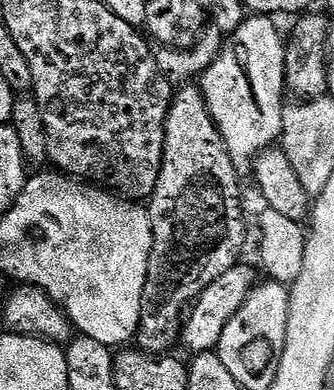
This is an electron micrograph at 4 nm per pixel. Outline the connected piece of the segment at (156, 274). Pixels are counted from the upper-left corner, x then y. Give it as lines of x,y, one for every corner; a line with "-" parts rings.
184,84
175,92
166,120
166,142
160,179
148,201
152,223
152,255
148,263
146,291
142,296
140,323
136,334
137,348
148,354
166,355
174,344
179,344
184,314
193,306
205,289
224,271
239,264
242,248
246,245
246,221
238,202
240,174
234,170
228,147
220,135
218,125
206,106
206,100
197,84

